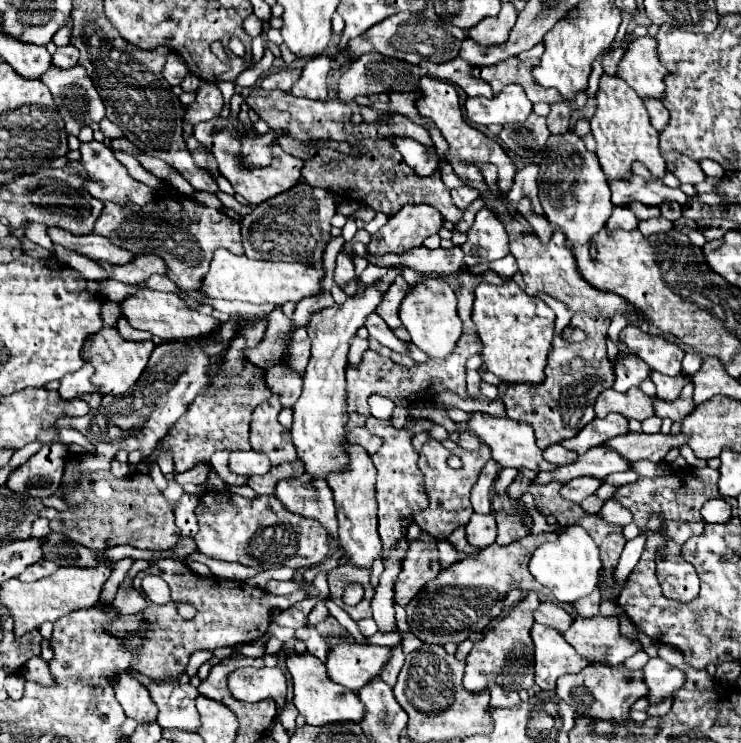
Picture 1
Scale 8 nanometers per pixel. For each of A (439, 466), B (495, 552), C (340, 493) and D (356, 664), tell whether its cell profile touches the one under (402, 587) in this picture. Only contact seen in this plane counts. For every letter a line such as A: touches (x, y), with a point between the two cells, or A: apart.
A: touches (429, 535)
B: touches (422, 587)
C: apart
D: apart

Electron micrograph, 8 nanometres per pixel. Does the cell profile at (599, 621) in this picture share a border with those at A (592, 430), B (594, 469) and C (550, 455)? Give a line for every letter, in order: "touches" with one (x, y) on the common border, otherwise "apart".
A: apart
B: apart
C: apart

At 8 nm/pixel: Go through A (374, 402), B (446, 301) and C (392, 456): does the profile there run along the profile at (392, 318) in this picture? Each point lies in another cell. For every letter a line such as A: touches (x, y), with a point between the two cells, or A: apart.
A: apart
B: touches (400, 306)
C: apart

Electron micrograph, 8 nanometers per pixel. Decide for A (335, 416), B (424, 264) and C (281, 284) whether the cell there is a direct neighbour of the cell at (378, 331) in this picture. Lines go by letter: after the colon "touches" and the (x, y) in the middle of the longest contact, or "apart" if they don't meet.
A: touches (367, 317)
B: apart
C: apart

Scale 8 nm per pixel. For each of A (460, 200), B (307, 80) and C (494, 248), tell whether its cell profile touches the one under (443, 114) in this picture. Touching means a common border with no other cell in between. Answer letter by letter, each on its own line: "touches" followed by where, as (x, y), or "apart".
A: touches (473, 187)
B: apart
C: touches (493, 211)

